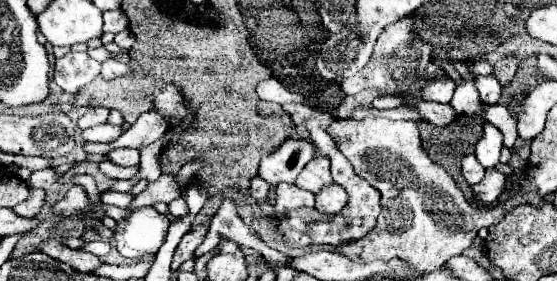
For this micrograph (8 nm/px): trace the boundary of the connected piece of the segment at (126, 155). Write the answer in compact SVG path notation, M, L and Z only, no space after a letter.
M116 148L105 155L91 154L86 161L100 163L101 161L109 160L116 165L122 167L131 167L139 163L139 151L130 148Z

